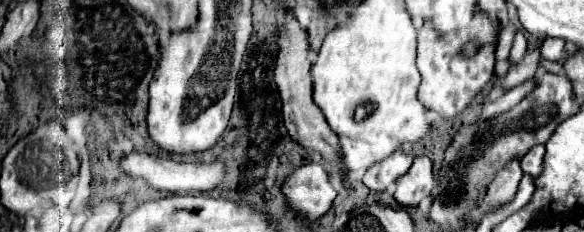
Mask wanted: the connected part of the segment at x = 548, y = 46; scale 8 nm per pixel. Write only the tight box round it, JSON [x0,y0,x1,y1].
[542,38,566,62]

